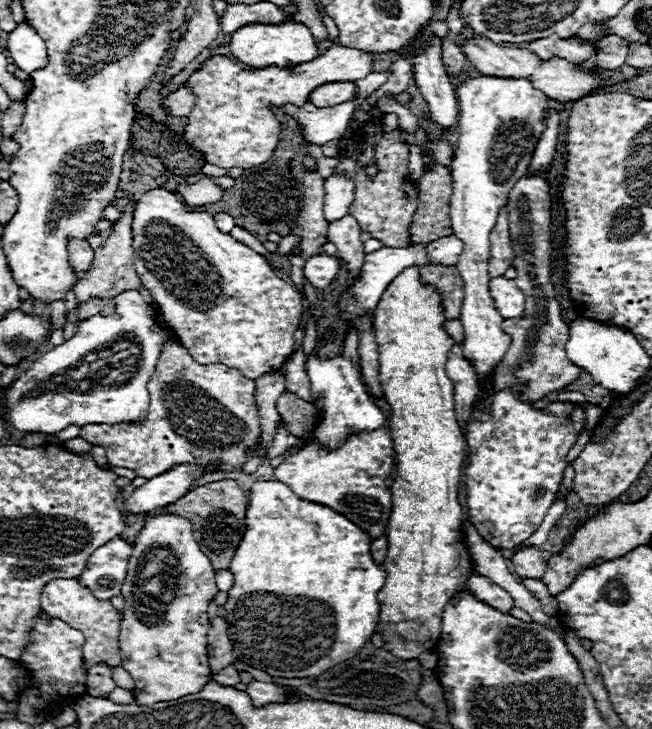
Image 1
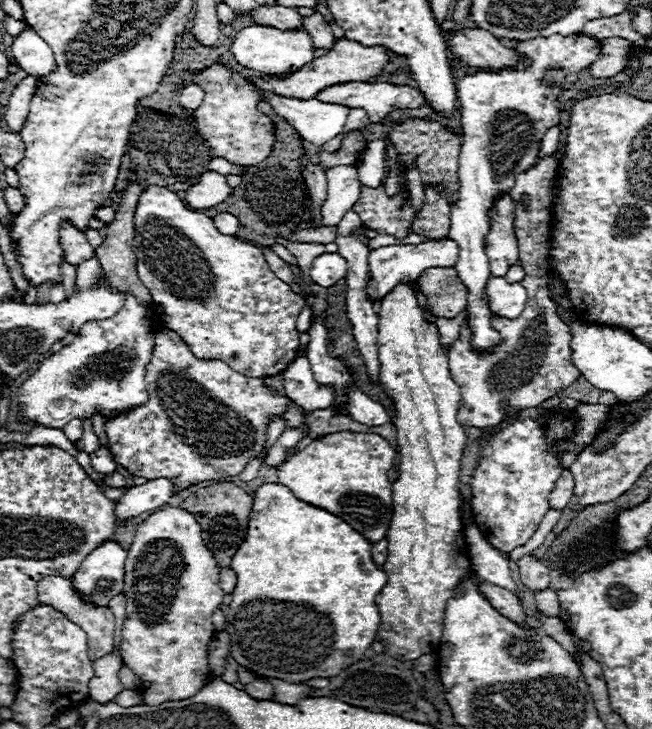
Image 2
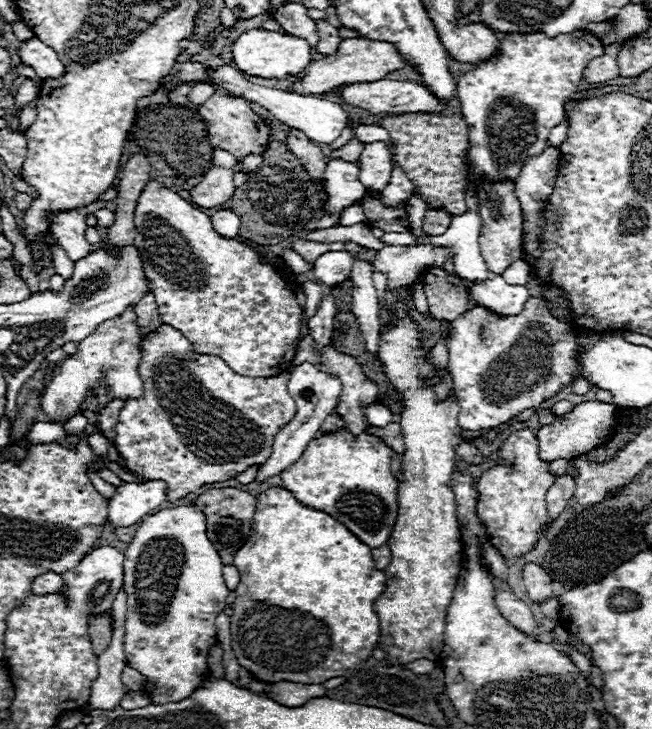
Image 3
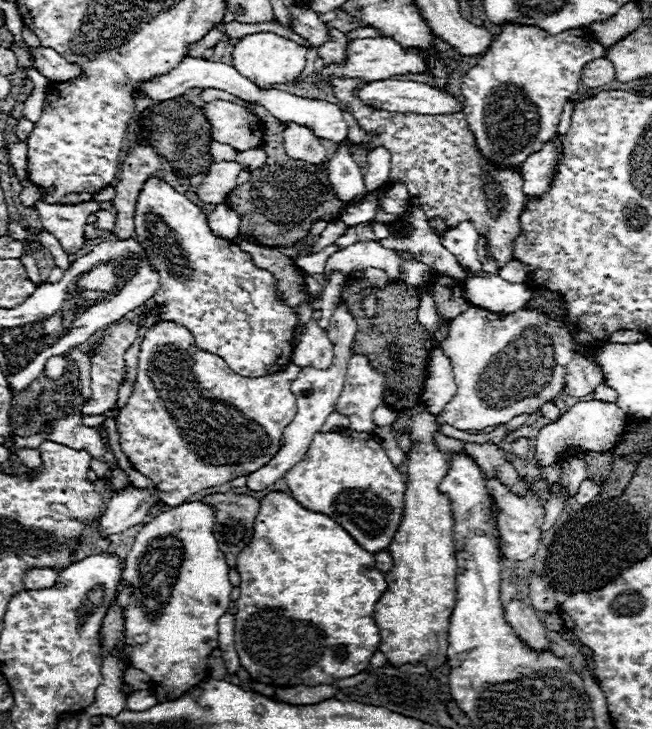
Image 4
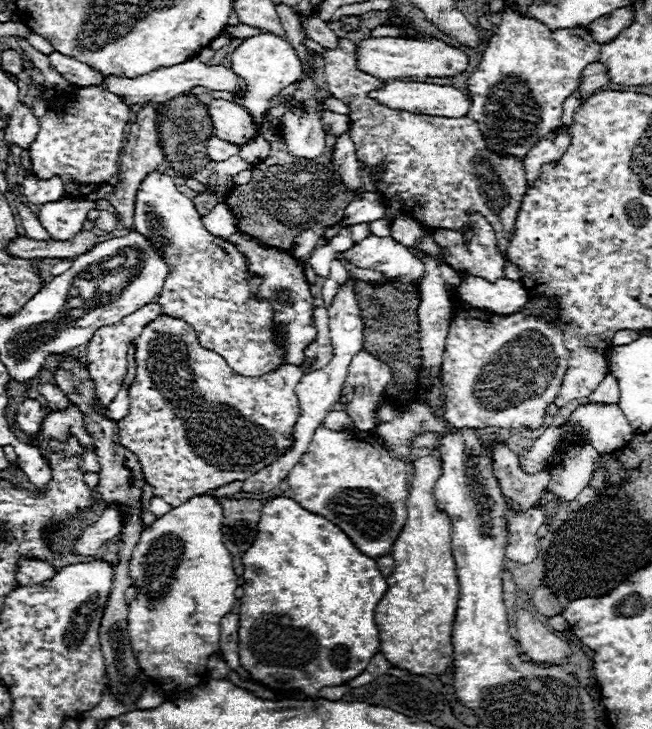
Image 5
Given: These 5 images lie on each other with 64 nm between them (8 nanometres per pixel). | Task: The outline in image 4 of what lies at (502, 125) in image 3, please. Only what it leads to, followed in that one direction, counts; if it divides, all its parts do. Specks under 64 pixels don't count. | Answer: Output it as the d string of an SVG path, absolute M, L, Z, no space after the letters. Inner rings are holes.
M504 24L500 34L492 40L490 48L484 52L480 62L466 72L466 80L462 80L462 96L464 96L464 114L476 136L478 148L496 164L508 164L512 168L520 168L520 164L536 152L546 140L556 134L560 114L570 96L580 88L582 68L604 56L604 46L594 38L590 28L580 30L564 30L556 36L544 32L538 26L528 24Z

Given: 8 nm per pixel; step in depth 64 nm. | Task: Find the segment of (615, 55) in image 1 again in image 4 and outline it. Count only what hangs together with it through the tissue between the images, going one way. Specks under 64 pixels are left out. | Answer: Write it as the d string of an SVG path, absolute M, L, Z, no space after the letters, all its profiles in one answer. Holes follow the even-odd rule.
M604 58L592 60L592 64L584 66L582 84L586 88L598 88L598 86L604 86L612 80L614 80L614 66L608 60L604 60Z

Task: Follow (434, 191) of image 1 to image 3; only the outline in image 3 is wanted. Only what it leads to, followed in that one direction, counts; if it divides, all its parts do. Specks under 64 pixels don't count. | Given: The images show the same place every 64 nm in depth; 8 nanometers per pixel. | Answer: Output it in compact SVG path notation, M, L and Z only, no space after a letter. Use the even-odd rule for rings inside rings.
M428 210L426 218L424 218L424 232L428 232L430 236L440 236L446 232L446 228L450 226L450 216L446 212L436 212L436 210Z

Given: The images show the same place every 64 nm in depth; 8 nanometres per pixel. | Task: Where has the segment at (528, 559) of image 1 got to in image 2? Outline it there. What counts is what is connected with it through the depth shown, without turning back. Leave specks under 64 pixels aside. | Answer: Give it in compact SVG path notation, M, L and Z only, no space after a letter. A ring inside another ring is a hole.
M524 556L516 562L518 566L518 572L520 572L520 580L522 584L530 590L530 592L536 592L536 590L546 590L550 588L550 570L538 562L536 558L532 556Z

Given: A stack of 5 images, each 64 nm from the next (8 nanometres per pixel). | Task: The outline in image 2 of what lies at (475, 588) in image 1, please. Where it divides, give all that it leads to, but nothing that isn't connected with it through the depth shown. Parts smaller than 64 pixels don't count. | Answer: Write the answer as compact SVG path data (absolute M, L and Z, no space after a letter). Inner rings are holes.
M484 582L484 596L488 596L490 604L500 610L506 618L510 618L512 622L520 624L520 626L528 626L526 624L526 608L522 606L522 602L510 592L510 590L504 590L500 586L490 586L488 582Z

